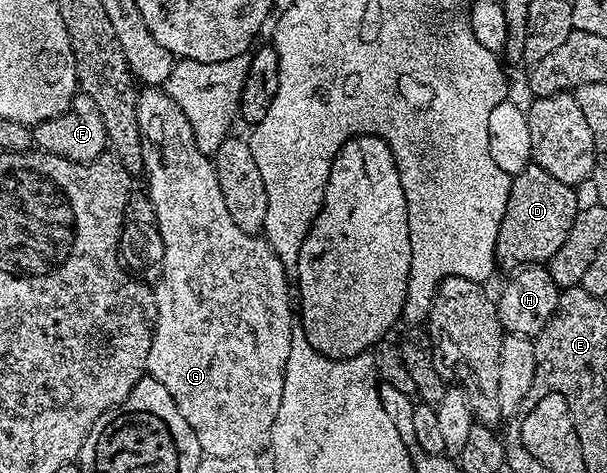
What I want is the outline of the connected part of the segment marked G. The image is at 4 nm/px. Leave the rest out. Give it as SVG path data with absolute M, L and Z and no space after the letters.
M143 87L139 91L139 102L137 103L137 119L139 120L139 130L143 136L143 167L145 170L145 178L147 177L147 186L145 192L153 203L153 211L157 215L157 223L161 231L161 239L163 240L163 270L159 276L158 285L154 286L155 295L155 334L153 335L153 343L149 347L149 359L147 360L147 373L157 379L157 383L161 383L161 387L165 387L165 391L169 391L169 395L173 395L173 403L177 403L177 411L181 411L181 415L185 415L185 423L189 423L189 427L193 427L193 435L197 435L197 443L203 448L204 454L208 457L232 457L233 455L249 455L250 453L259 455L270 446L271 432L273 431L273 419L277 419L277 407L281 407L281 391L285 387L285 363L289 359L289 351L291 350L291 334L293 326L291 326L291 309L293 313L293 293L287 290L287 275L285 266L277 259L277 255L267 244L262 236L254 233L246 233L241 231L241 227L237 227L237 223L233 223L233 218L229 216L229 211L225 208L225 199L221 195L221 187L219 180L215 174L215 166L212 158L206 153L202 153L195 145L195 137L193 127L190 126L189 119L182 113L180 107L168 96L165 91L157 87Z

